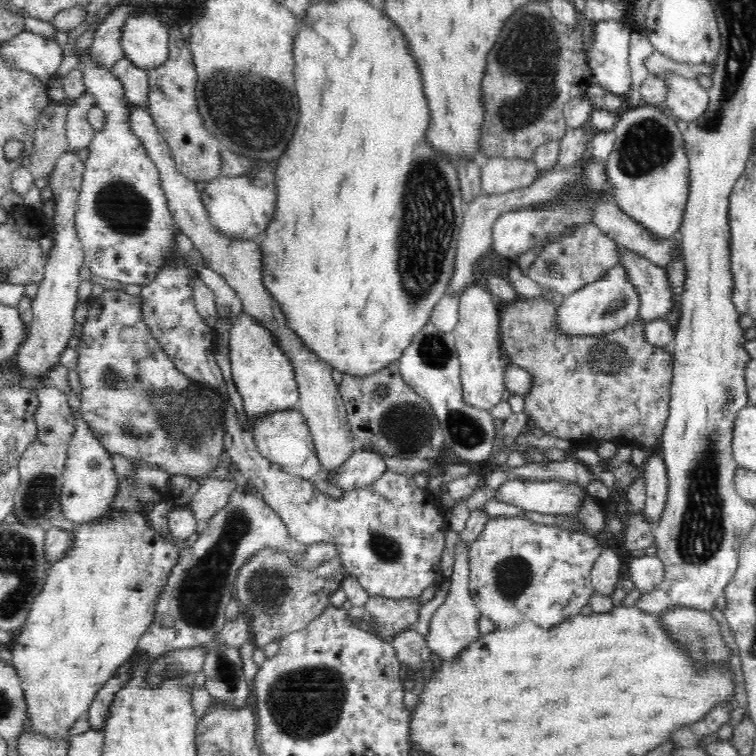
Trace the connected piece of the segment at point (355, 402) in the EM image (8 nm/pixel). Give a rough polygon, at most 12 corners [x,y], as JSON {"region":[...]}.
{"region":[[396,362],[338,390],[361,449],[436,459],[430,403]]}

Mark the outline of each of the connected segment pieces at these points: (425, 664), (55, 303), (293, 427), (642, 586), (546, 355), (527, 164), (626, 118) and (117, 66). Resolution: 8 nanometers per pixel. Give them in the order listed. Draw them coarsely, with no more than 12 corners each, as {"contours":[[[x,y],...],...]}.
{"contours":[[[415,629],[390,643],[401,664],[429,679],[433,664],[424,635]],[[76,153],[45,175],[53,244],[17,350],[28,376],[46,374],[74,344],[85,266],[75,208]],[[303,413],[251,422],[254,444],[285,473],[311,481],[321,462]],[[656,555],[630,560],[627,577],[640,594],[662,582]],[[564,294],[500,307],[526,414],[576,442],[659,444],[672,353],[635,320],[555,330]],[[490,157],[481,166],[486,194],[530,186],[531,159]],[[621,113],[608,194],[654,239],[677,238],[689,194],[683,125]],[[123,56],[111,73],[131,104],[148,107],[148,71]]]}

